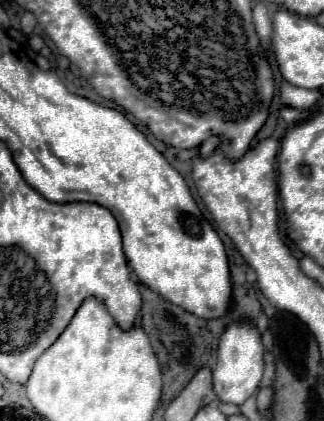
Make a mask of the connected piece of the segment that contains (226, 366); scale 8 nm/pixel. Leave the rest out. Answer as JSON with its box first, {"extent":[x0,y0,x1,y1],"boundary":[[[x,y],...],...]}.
{"extent":[213,325,263,405],"boundary":[[[229,325],[221,335],[217,365],[213,369],[213,391],[221,403],[241,405],[245,403],[259,387],[263,377],[263,345],[261,335],[253,325]]]}

